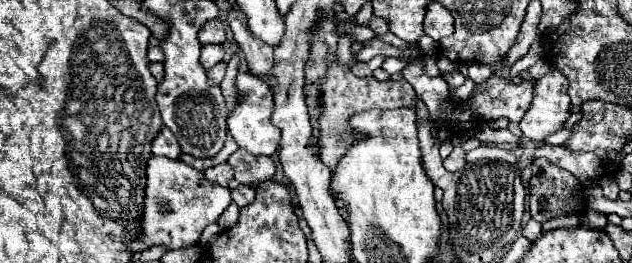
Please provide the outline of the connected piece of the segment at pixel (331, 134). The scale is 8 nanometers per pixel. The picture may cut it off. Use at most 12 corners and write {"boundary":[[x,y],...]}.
{"boundary":[[334,60],[320,82],[320,160],[336,170],[348,118],[416,110],[406,80],[358,78]]}

